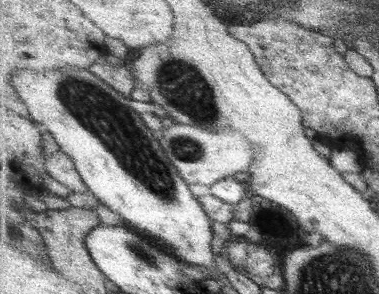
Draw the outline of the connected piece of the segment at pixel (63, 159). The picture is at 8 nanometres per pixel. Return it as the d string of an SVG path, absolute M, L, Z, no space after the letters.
M62 149L47 159L47 171L55 179L77 193L90 193L91 189L78 170L75 160Z

